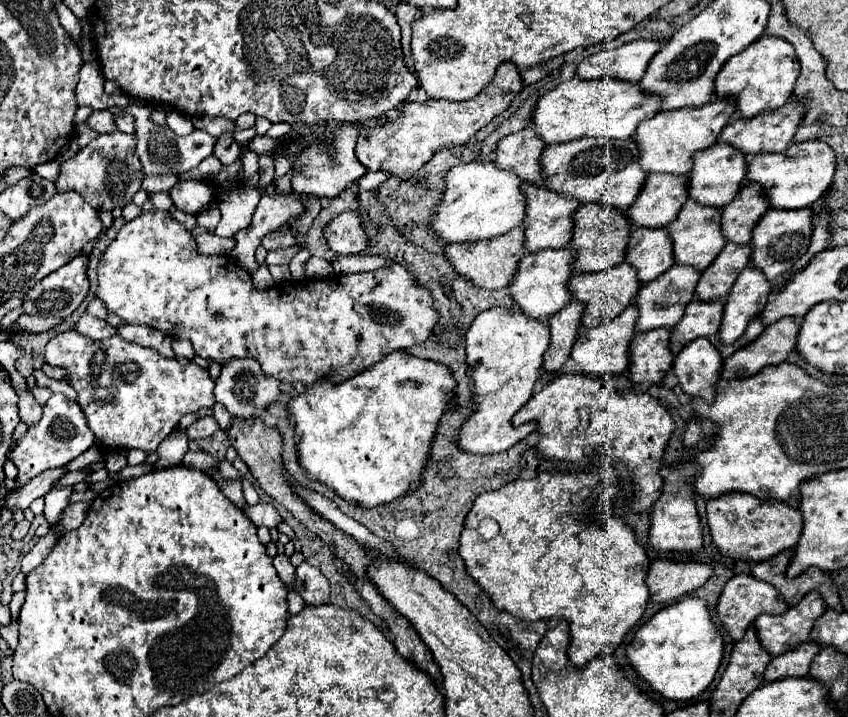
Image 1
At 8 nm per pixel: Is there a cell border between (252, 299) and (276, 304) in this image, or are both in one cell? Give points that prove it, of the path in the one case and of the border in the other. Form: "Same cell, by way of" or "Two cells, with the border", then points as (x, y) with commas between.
Same cell, by way of (264, 307)

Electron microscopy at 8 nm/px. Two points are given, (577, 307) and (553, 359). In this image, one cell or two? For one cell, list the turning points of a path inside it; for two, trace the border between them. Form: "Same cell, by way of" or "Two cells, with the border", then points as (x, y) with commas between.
Same cell, by way of (564, 333)

